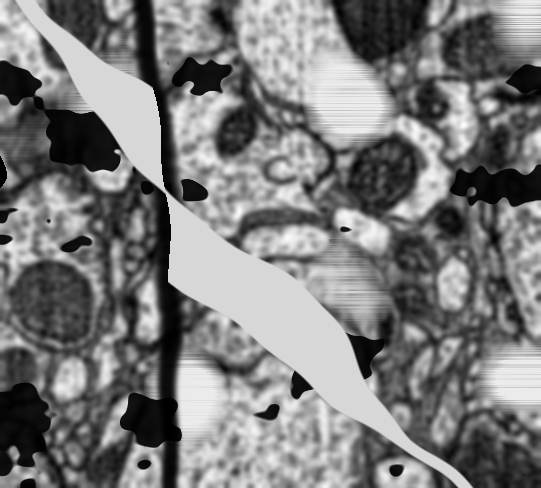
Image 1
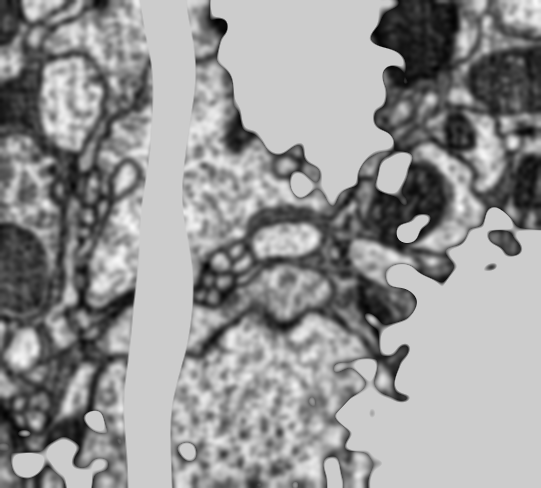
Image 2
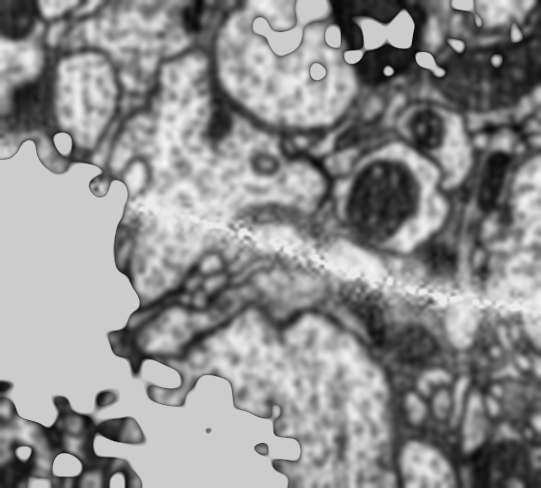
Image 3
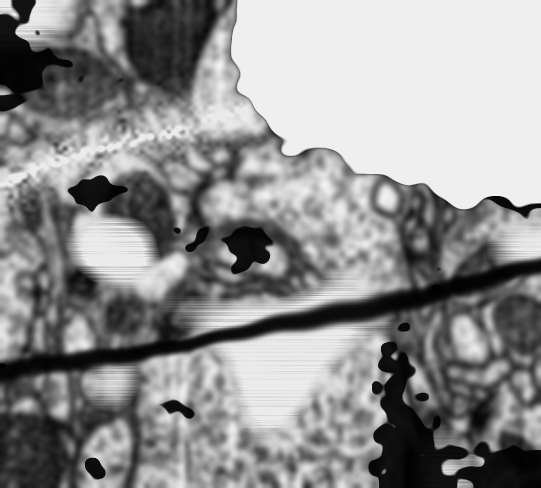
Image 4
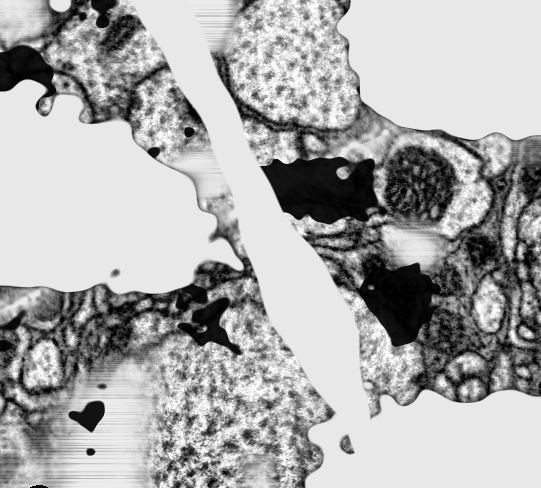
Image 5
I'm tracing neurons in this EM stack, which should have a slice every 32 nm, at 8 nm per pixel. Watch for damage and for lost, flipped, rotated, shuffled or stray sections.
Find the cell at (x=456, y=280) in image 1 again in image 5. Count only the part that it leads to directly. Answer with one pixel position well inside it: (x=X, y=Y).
(x=488, y=305)

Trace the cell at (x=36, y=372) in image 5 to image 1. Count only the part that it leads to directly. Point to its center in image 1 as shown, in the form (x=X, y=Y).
(x=70, y=383)

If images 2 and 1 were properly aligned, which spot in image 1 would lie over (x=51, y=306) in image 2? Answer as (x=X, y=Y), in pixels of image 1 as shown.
(x=100, y=339)

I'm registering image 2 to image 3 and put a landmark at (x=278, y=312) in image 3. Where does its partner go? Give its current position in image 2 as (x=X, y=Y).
(x=282, y=310)

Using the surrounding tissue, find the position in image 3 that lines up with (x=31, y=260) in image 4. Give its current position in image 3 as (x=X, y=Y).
(x=490, y=241)

